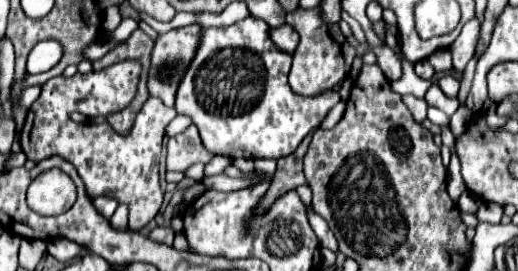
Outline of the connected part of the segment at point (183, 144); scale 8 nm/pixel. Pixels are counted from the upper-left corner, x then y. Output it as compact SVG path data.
M187 127L185 133L171 137L167 141L167 171L169 169L187 169L195 163L207 164L213 159L213 153L203 149L197 127Z

